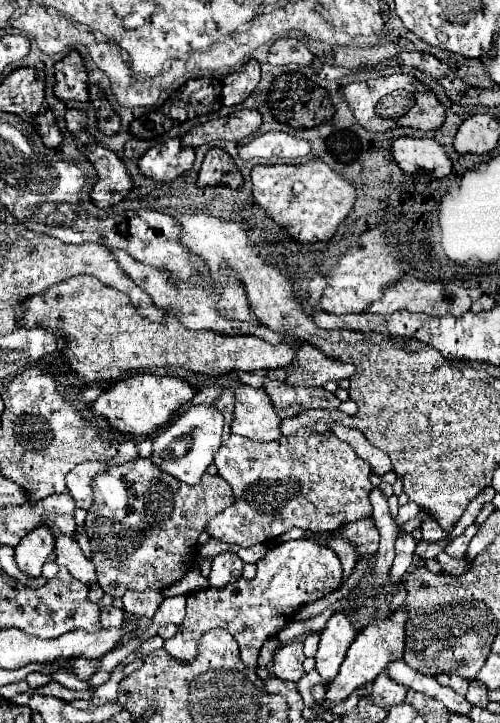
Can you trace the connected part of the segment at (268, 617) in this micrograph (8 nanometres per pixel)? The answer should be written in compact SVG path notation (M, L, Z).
M309 540L277 544L257 562L257 576L253 580L237 580L231 586L205 588L189 594L187 616L179 626L179 632L171 640L165 640L165 650L181 662L191 662L197 654L199 636L207 630L223 628L239 642L243 664L255 668L263 642L285 628L299 608L337 590L341 586L341 576L341 562L333 550Z

